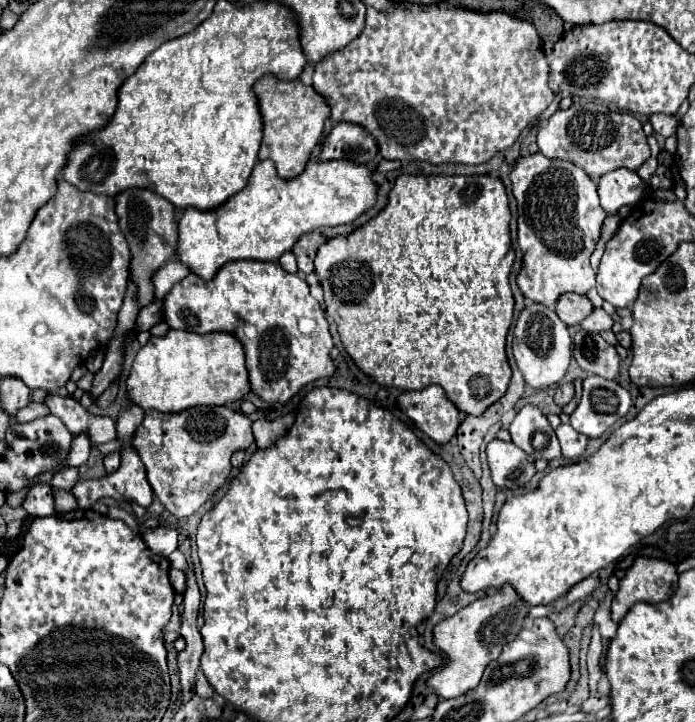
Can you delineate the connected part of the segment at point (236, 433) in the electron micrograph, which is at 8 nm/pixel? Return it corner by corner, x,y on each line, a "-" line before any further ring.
229,406
187,408
171,416
145,412
143,426
135,432
143,432
143,436
135,436
133,446
143,452
143,464
153,492
163,506
179,518
195,514
205,504
209,494
213,494
229,478
229,460
233,452
245,450
255,440
251,420

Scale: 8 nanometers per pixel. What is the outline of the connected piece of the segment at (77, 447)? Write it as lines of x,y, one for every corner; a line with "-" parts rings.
83,434
75,436
75,444
71,446
71,456
67,458
67,466
77,468
77,466
81,466
83,462
87,462
87,458
89,458
89,448
91,448
91,444
89,444
89,438
87,438
87,436
83,436

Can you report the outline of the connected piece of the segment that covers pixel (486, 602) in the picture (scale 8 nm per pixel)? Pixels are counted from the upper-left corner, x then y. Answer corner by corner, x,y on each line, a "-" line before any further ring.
505,584
491,596
483,596
465,608
461,608
455,616
445,618
433,628
435,646
443,648
443,654
449,656
443,668
439,668
429,680
427,686
443,700
461,696
467,690
473,690
483,674
483,668
501,654
505,642
515,640
517,632
523,628
523,620
529,614
529,604
521,600
511,584

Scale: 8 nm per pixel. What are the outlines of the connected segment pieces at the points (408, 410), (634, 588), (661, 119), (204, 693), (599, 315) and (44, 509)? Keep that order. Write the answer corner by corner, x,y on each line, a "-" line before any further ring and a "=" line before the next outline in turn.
431,386
417,392
403,392
397,398
401,412
431,440
447,444
459,428
459,410
451,404
439,386
=
637,558
619,582
619,592
613,598
611,618
619,622
637,602
665,602
677,588
677,566
665,558
=
655,114
655,116
651,116
651,124
653,124
653,130
655,132
659,132
659,134
663,134
667,138
667,136
673,136
675,134
679,120
675,116
=
201,670
197,672
195,692
197,692
197,696
201,696
201,698
211,698
211,696
213,696
213,688
211,688
211,684
205,680
205,674
203,674
=
595,308
591,316
587,316
583,322
581,322
581,328
583,330
589,330
589,332
603,332
603,330
611,330
613,326
613,318
603,310
603,308
=
35,484
29,488
21,502
21,508
31,516
51,516
55,514
55,498
49,484

